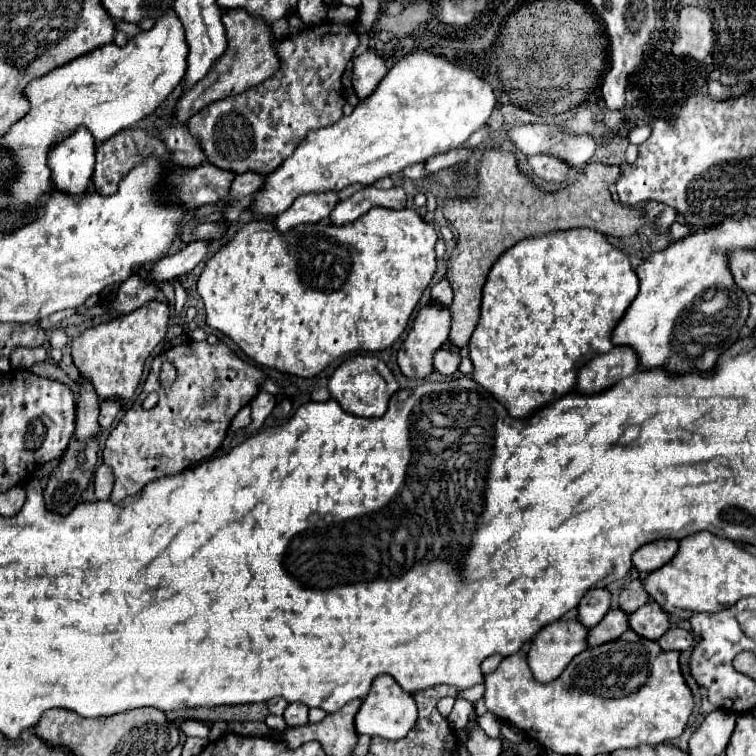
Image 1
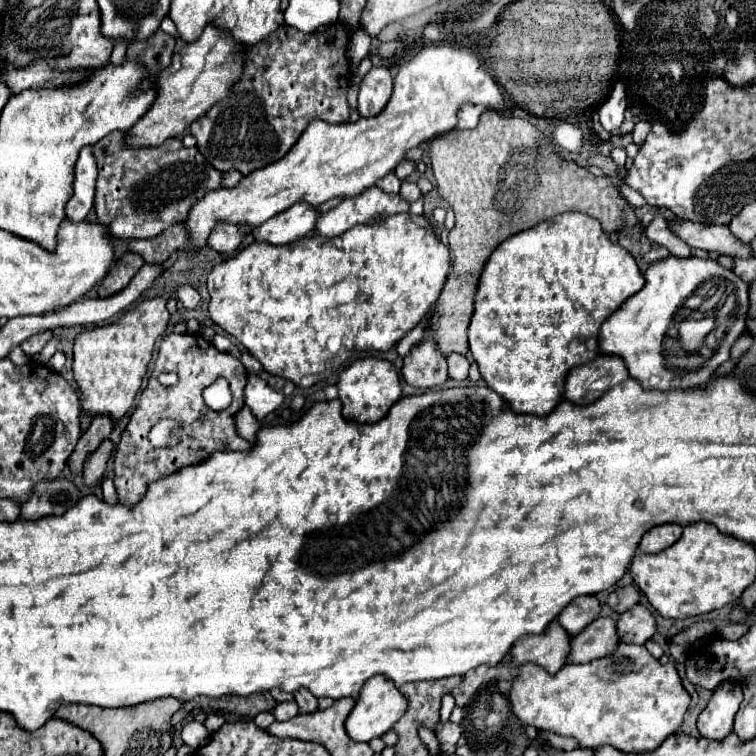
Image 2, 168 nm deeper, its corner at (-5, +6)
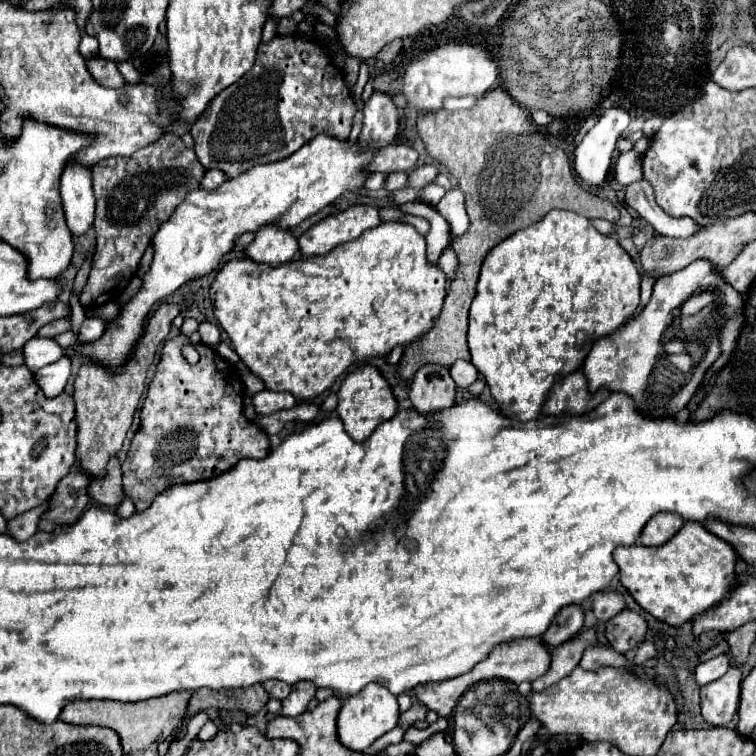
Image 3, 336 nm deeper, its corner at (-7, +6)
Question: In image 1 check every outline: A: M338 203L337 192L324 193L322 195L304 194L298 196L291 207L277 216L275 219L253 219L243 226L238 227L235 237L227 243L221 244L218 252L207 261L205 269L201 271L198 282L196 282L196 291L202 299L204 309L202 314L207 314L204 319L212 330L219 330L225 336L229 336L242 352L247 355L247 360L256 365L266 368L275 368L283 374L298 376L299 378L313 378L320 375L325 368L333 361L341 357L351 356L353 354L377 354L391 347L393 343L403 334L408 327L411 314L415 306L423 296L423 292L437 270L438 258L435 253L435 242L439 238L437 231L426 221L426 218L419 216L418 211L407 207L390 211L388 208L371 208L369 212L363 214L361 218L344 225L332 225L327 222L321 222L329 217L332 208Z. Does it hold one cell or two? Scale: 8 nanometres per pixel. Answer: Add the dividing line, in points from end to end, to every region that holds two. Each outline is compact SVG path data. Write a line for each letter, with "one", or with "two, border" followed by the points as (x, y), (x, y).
A: two, border (271, 220), (272, 224), (282, 234), (286, 234), (300, 224), (321, 222)

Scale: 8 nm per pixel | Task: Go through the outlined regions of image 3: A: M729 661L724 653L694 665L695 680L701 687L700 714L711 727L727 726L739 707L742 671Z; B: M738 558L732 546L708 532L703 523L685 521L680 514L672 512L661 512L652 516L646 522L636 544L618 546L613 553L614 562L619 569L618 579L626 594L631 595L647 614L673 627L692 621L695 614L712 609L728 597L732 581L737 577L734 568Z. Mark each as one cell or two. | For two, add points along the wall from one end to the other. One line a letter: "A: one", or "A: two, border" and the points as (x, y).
A: two, border (729, 665), (722, 675), (700, 686)
B: two, border (685, 521), (673, 536), (661, 545), (647, 546), (638, 542)

